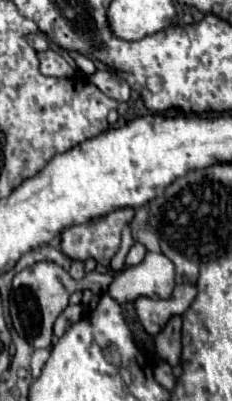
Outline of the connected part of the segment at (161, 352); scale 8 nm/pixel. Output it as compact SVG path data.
M173 315L167 325L155 335L155 349L161 359L169 365L177 365L181 361L181 317Z

